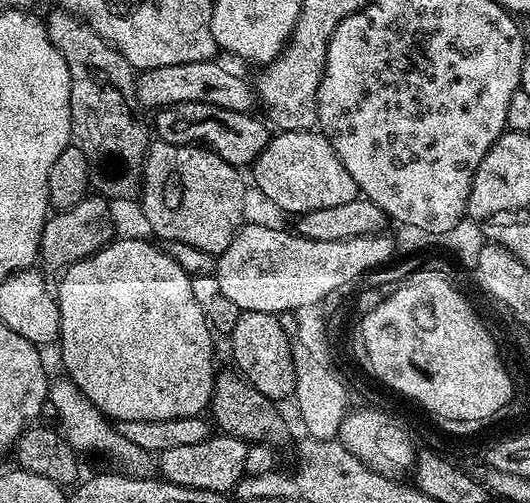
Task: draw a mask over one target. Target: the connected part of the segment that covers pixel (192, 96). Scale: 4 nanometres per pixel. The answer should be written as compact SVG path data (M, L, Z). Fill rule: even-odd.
M217 59L193 60L187 64L173 64L159 68L147 68L137 77L138 94L136 97L139 105L157 110L167 108L180 102L200 102L215 104L233 112L255 111L256 88L242 76L237 76L230 68L217 64Z

